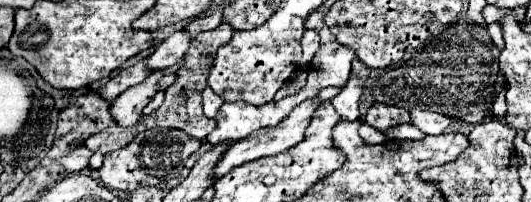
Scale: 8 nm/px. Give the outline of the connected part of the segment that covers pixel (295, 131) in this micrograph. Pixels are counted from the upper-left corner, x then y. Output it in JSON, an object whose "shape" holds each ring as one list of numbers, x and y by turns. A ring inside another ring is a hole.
{"shape":[[317,98,307,100,307,102,299,104,297,108,293,108,293,112,291,112,285,120,281,120,281,124,277,124,277,126,273,126,273,128,259,128,259,130,253,132,251,136,233,142,233,144,225,150,225,154,221,156,219,164,215,164,215,172,211,174,211,180,225,176,229,170,233,170,233,168,237,168,237,166,241,166,241,164,245,164,245,162,251,162,251,160,263,158,263,156,273,156,273,154,285,152,287,148,291,148,291,146,295,146,297,142,301,142,301,140,303,140,303,132,305,132,305,128,309,126,309,120,311,120,311,116,313,116,313,112,315,112,317,106,319,106,319,100,317,100]]}

